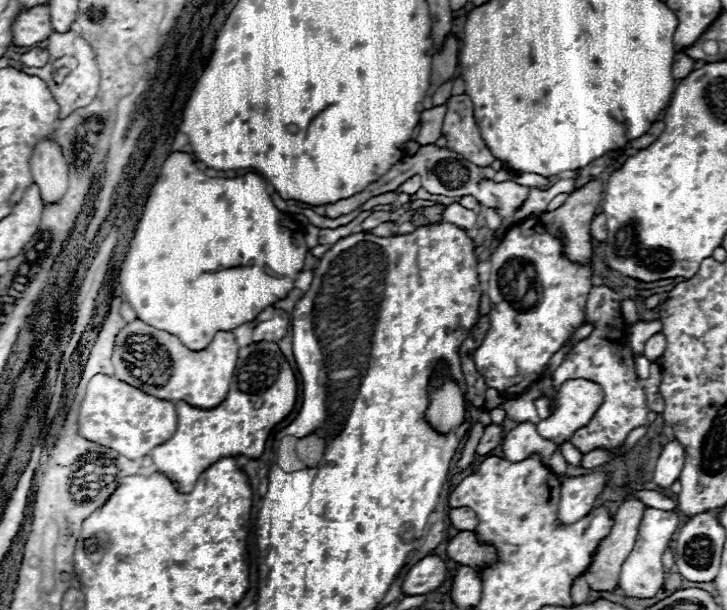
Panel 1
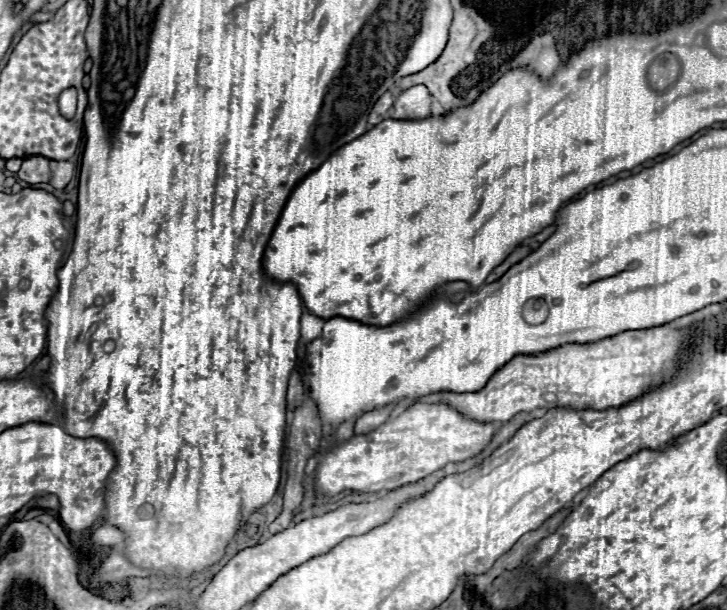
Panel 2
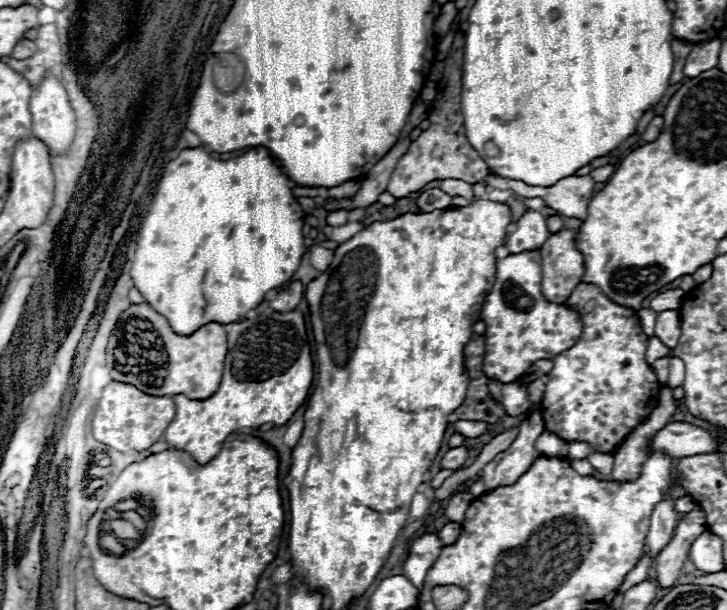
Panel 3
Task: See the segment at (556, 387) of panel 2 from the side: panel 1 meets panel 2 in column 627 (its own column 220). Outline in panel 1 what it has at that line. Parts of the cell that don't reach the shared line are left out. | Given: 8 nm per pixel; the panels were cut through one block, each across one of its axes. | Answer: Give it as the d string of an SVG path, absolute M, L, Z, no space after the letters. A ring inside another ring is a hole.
M134 320L122 328L114 344L114 376L122 382L128 382L142 392L156 396L160 400L184 400L194 408L210 410L216 408L226 396L228 386L238 362L240 346L232 332L218 332L208 348L200 352L188 350L176 336L156 330L142 320Z

